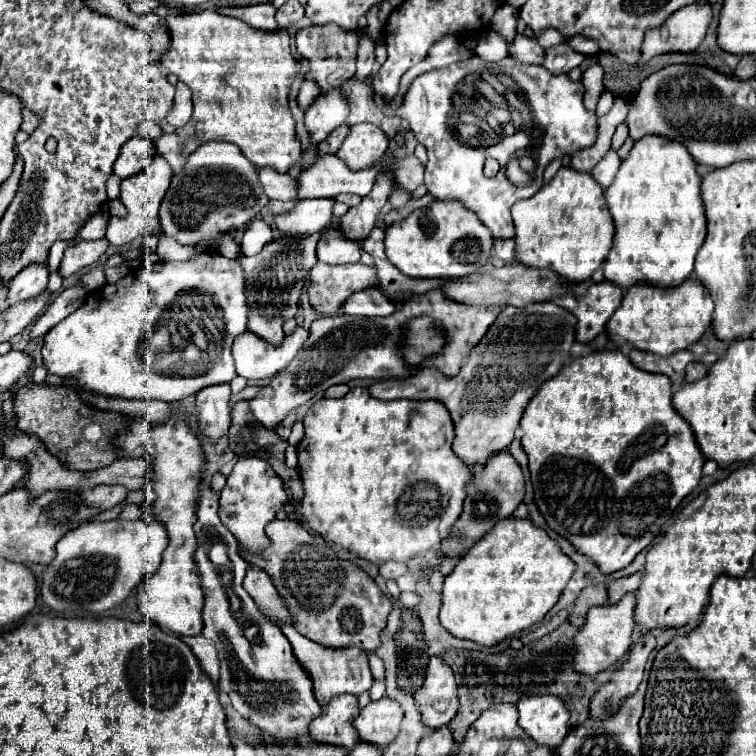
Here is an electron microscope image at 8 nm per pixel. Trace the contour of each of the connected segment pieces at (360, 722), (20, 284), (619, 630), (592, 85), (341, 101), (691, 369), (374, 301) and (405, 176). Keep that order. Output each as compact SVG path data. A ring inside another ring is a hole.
M382 697L378 701L368 703L356 717L354 725L362 741L386 747L400 733L402 719L402 705L390 697Z
M32 263L32 267L24 267L24 271L20 271L20 275L16 275L10 283L10 305L40 295L48 285L48 275L50 271L46 263Z
M634 593L624 595L620 599L620 603L616 603L616 605L600 605L600 607L592 607L588 611L584 627L574 637L574 645L578 649L578 653L574 657L576 671L586 673L586 675L596 675L598 671L610 667L612 663L616 663L618 659L622 659L626 655L626 651L632 645L632 641L630 641L632 631L634 631L634 627L638 627L636 619L634 619L634 611L636 611Z
M592 65L584 71L584 77L582 77L582 83L586 87L584 91L584 107L592 113L596 113L596 103L598 103L598 97L600 93L604 91L604 85L602 85L602 75L604 75L604 69L600 65Z
M342 87L328 91L328 95L318 95L312 107L306 111L306 129L312 137L312 143L324 141L336 127L340 127L348 117L348 99L342 93Z
M692 361L692 363L686 367L686 377L684 377L684 381L686 381L686 383L698 381L698 379L702 379L706 373L708 373L708 367L706 367L704 363Z
M370 287L366 291L360 291L360 293L354 293L352 297L348 297L342 311L346 315L364 315L364 317L382 315L382 317L386 317L386 315L394 313L394 303L380 287Z
M414 155L398 159L396 165L398 165L398 169L396 169L394 177L396 177L398 187L414 191L418 185L424 183L424 165Z

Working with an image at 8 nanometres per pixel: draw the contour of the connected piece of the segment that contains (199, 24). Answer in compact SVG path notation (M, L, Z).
M216 11L170 15L168 29L172 43L160 63L190 87L194 101L192 119L156 141L156 151L166 157L172 169L182 171L192 151L208 141L238 145L256 167L268 165L286 173L296 165L302 155L302 143L296 137L288 93L302 65L290 53L288 31L252 29Z

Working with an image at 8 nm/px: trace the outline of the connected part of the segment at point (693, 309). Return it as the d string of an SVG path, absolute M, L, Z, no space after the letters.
M686 279L676 287L638 283L626 289L622 305L606 325L606 333L624 353L640 349L666 357L696 343L712 325L712 311L714 301L704 283L698 283L698 279Z

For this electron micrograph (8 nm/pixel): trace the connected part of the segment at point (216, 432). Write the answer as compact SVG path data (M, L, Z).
M212 385L196 393L196 421L200 437L218 441L230 427L230 385Z

